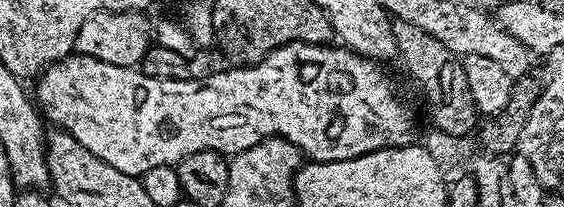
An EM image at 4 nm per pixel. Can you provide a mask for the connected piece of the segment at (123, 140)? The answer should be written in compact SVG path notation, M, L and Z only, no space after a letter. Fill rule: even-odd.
M294 41L288 45L282 45L279 49L275 49L265 59L261 59L261 63L242 67L227 67L224 73L215 71L206 79L200 81L195 79L185 81L153 79L135 67L114 66L113 63L101 62L97 58L72 55L70 57L64 57L62 61L54 65L49 65L43 70L41 76L38 78L38 81L40 80L39 86L35 89L36 95L39 96L37 105L46 120L48 117L55 124L55 127L61 127L62 132L73 135L73 139L77 139L77 143L81 143L81 147L85 147L85 151L97 155L97 159L103 159L105 163L109 163L109 167L117 167L117 171L125 171L125 175L138 178L142 178L145 171L153 171L153 167L161 167L162 165L174 167L194 153L213 151L214 153L222 153L224 155L234 155L270 137L283 137L286 141L293 143L299 148L299 152L304 158L310 159L315 163L320 161L348 161L349 159L357 159L361 155L372 153L378 149L396 149L402 145L416 144L415 121L411 118L410 111L399 102L398 95L391 90L390 83L383 78L383 73L379 70L380 66L372 61L370 57L363 57L360 53L354 53L349 48L338 47L339 49L334 49L333 46L334 44L331 43L314 45L313 43L305 43L304 41ZM339 101L343 103L343 113L347 113L347 125L345 125L345 131L341 135L339 149L337 149L337 147L325 143L325 137L323 135L325 135L327 123L329 123L329 119L327 119L329 107L331 107L331 117L335 117L335 113L339 111Z

